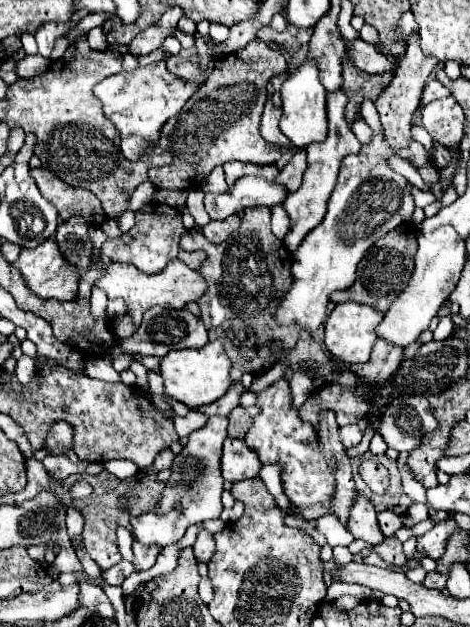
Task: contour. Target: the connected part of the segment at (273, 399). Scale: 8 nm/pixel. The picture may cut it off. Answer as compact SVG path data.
M278 380L268 386L258 396L258 406L262 408L260 414L254 418L252 428L246 434L246 444L258 452L264 464L280 462L282 466L282 480L284 492L292 504L304 508L312 502L324 502L330 508L330 496L334 492L334 470L328 466L322 446L318 442L318 434L314 428L298 418L298 410L292 408L290 400L290 384L288 380Z

